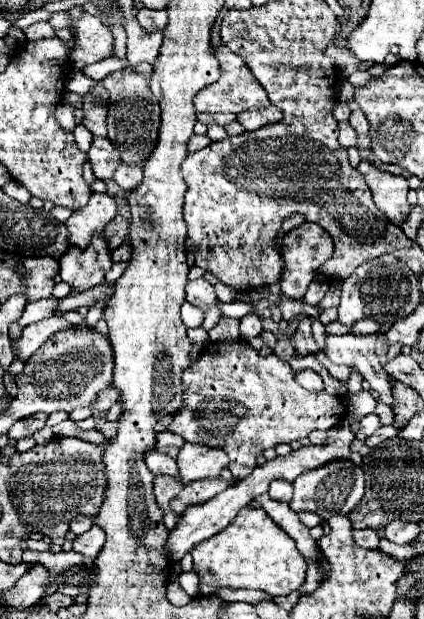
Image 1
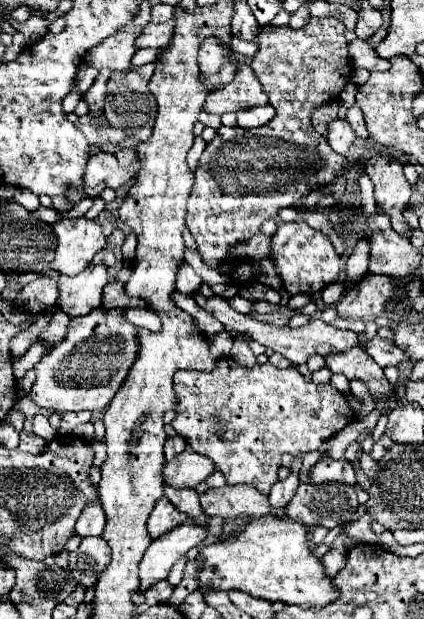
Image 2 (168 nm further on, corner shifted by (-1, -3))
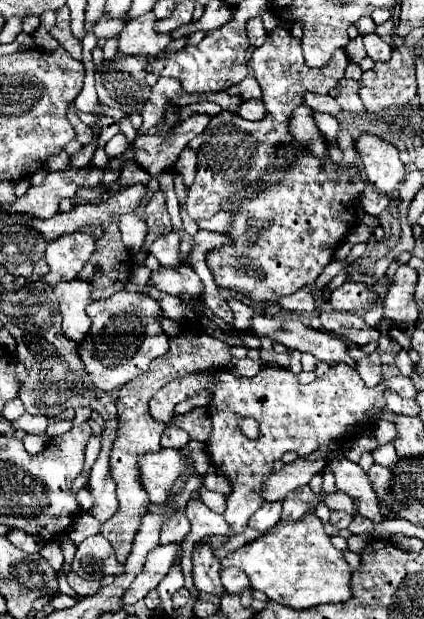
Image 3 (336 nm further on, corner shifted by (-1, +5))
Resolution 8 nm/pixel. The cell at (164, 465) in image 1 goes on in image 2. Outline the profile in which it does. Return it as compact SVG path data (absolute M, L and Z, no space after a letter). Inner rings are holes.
M165 484L165 496L175 504L177 510L191 516L197 524L207 524L207 516L199 506L199 494L195 488L171 488L169 484Z

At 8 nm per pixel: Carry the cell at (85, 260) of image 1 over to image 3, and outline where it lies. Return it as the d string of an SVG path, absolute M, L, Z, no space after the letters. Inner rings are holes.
M71 280L57 284L53 290L63 318L63 336L77 344L89 334L91 328L91 320L85 314L85 306L91 302L91 284L85 284L83 280Z

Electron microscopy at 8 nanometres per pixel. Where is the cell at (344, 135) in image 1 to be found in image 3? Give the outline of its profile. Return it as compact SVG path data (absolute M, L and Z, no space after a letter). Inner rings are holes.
M305 92L303 94L303 102L317 110L317 112L327 112L331 116L337 116L341 112L341 106L335 102L335 98L331 98L329 94L313 94L313 92Z

